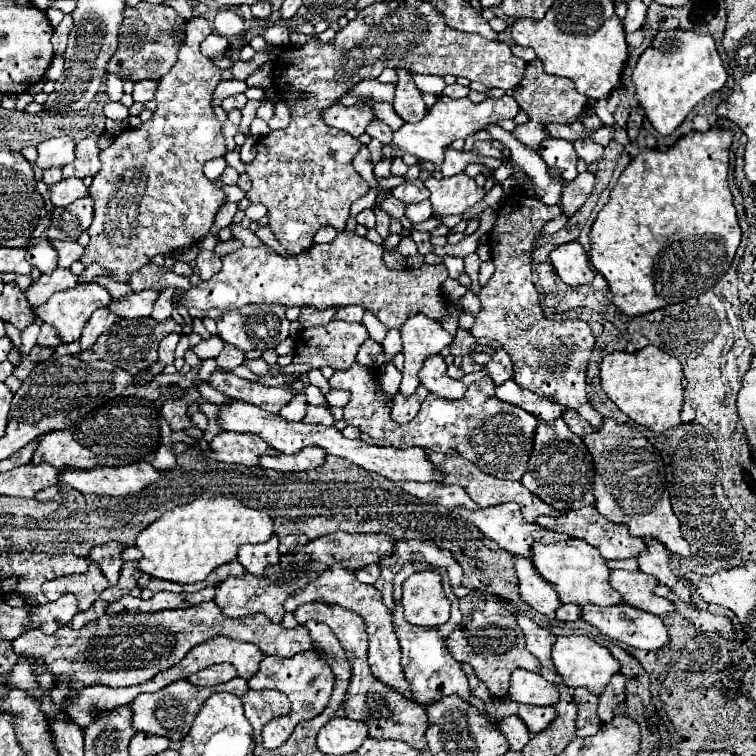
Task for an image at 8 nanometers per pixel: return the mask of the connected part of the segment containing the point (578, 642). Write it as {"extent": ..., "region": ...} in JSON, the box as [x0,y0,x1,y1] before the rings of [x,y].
{"extent":[551,635,621,695],"region":[[[569,635],[569,637],[557,637],[557,641],[551,647],[551,661],[555,671],[563,677],[565,685],[569,687],[587,687],[591,693],[599,695],[603,687],[609,683],[611,675],[615,675],[621,667],[619,661],[613,659],[607,647],[597,645],[587,635]]]}

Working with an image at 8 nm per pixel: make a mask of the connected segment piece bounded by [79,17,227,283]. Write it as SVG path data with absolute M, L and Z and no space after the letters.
M193 17L185 25L185 41L179 49L177 63L173 69L157 81L155 101L157 109L153 119L121 131L113 145L101 151L101 171L93 177L89 195L95 201L93 223L87 229L91 243L85 247L83 257L79 259L85 267L97 263L107 271L107 277L119 283L127 283L135 271L147 265L157 253L169 255L177 249L195 245L213 225L217 209L225 203L225 195L215 187L205 175L203 165L213 157L223 157L227 153L225 139L221 133L221 123L213 115L211 95L221 81L221 71L199 51L199 43L213 33L213 25L205 17Z

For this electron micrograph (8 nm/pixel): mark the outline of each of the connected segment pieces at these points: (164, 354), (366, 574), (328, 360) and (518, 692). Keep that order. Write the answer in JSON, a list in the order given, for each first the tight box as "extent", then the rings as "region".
[{"extent":[159,333,179,365],"region":[[[171,333],[159,343],[159,363],[161,365],[173,365],[177,341],[179,341],[179,335]]]},{"extent":[355,565,381,585],"region":[[[369,565],[369,567],[363,567],[363,569],[355,571],[355,577],[357,577],[361,583],[369,583],[369,585],[373,585],[373,583],[379,579],[379,575],[381,575],[379,565]]]},{"extent":[293,319,369,369],"region":[[[337,319],[327,325],[303,329],[297,337],[293,363],[307,363],[317,369],[321,369],[325,365],[329,365],[333,369],[347,369],[355,361],[355,355],[367,337],[369,337],[367,329],[361,323],[347,323],[347,321],[337,321]]]},{"extent":[509,669,559,705],"region":[[[515,669],[511,675],[509,697],[517,703],[555,705],[559,701],[559,687],[543,679],[539,673]]]}]

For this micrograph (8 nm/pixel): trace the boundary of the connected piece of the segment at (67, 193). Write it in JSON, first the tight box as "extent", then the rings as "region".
{"extent":[49,177,87,205],"region":[[[75,177],[61,179],[59,183],[49,187],[49,199],[53,205],[69,205],[83,195],[87,195],[87,187],[83,181],[75,179]]]}

